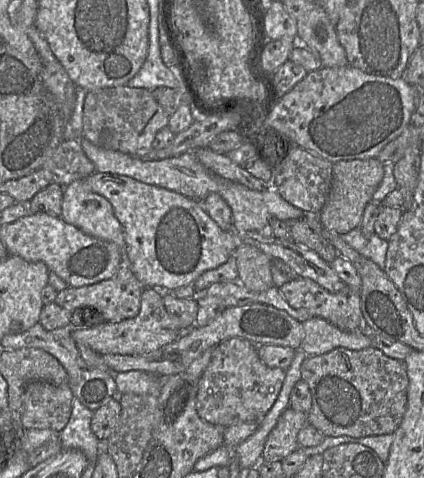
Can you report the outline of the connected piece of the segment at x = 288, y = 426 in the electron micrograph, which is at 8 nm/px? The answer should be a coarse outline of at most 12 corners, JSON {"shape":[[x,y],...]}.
{"shape":[[288,407],[269,433],[261,462],[281,461],[300,446],[307,414]]}

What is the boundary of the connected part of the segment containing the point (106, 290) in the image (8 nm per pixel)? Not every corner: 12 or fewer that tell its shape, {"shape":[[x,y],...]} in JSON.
{"shape":[[128,266],[110,279],[59,291],[71,312],[89,307],[105,322],[135,317],[143,286]]}

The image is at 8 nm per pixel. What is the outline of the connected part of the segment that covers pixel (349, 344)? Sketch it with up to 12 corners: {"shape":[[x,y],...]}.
{"shape":[[319,317],[302,324],[307,356],[335,348],[372,347],[370,336],[340,330]]}

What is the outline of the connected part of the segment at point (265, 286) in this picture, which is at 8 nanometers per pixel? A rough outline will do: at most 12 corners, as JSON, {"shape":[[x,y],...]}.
{"shape":[[243,245],[233,255],[250,291],[274,286],[272,258]]}

